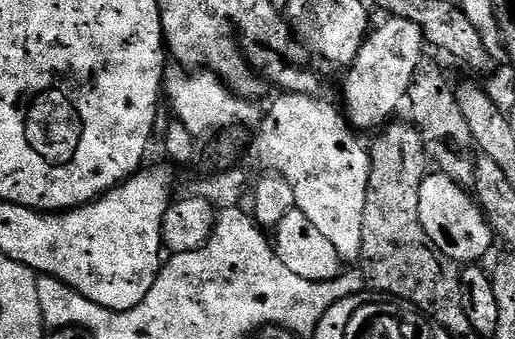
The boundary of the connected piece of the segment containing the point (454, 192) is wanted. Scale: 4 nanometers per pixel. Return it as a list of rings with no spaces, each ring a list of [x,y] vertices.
[[[429,173],[420,190],[420,220],[430,241],[458,265],[476,265],[492,247],[494,232],[483,207],[465,188],[439,173]]]

